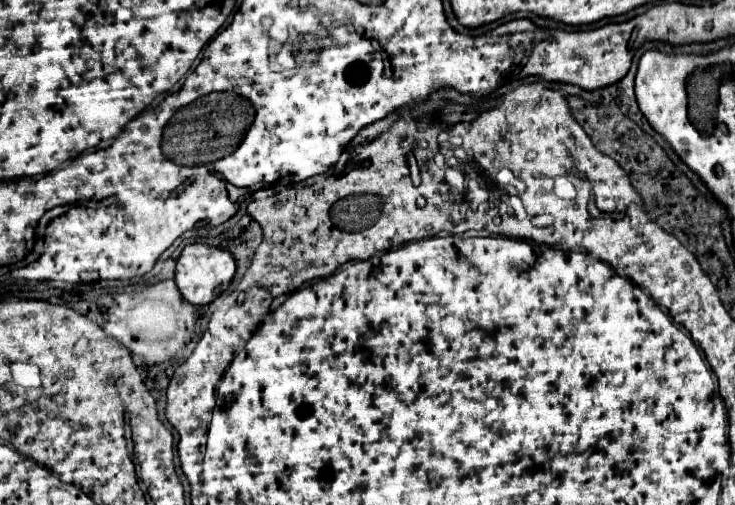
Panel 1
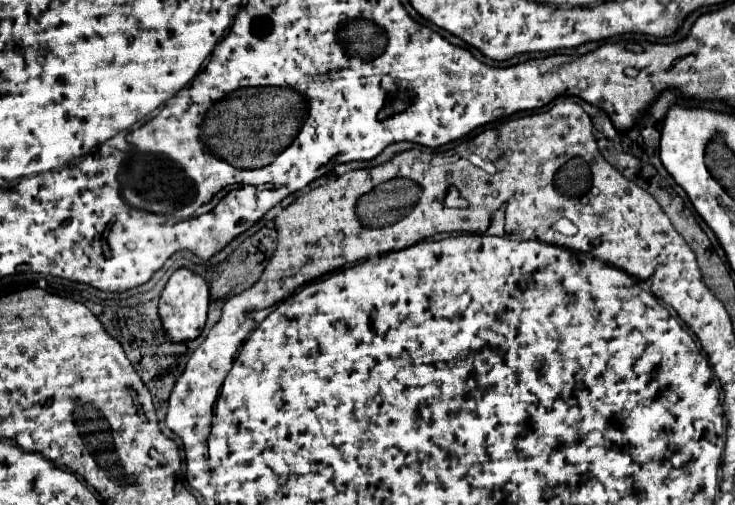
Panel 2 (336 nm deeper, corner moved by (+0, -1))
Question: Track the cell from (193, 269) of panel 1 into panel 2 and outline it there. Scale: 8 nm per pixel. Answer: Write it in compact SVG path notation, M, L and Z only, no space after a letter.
M177 269L159 299L159 317L163 323L163 331L169 341L185 343L201 335L207 319L207 305L209 305L209 287L201 275L191 273L189 269Z

